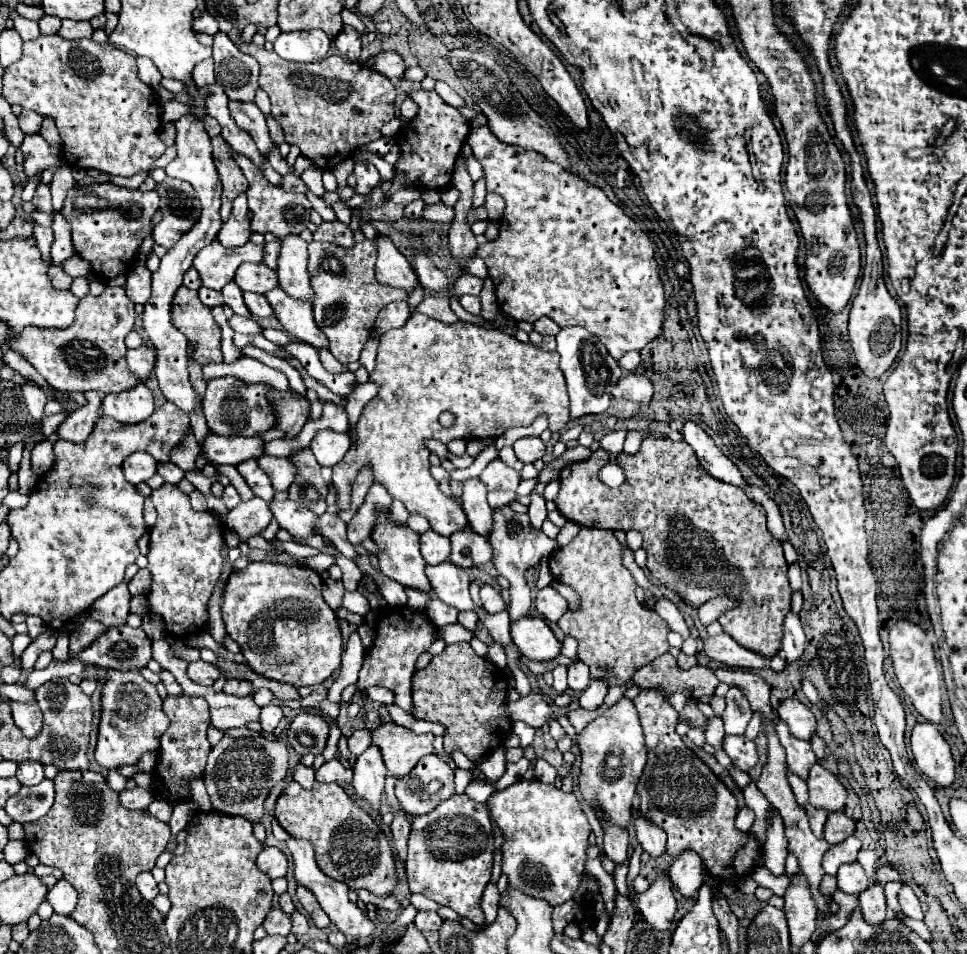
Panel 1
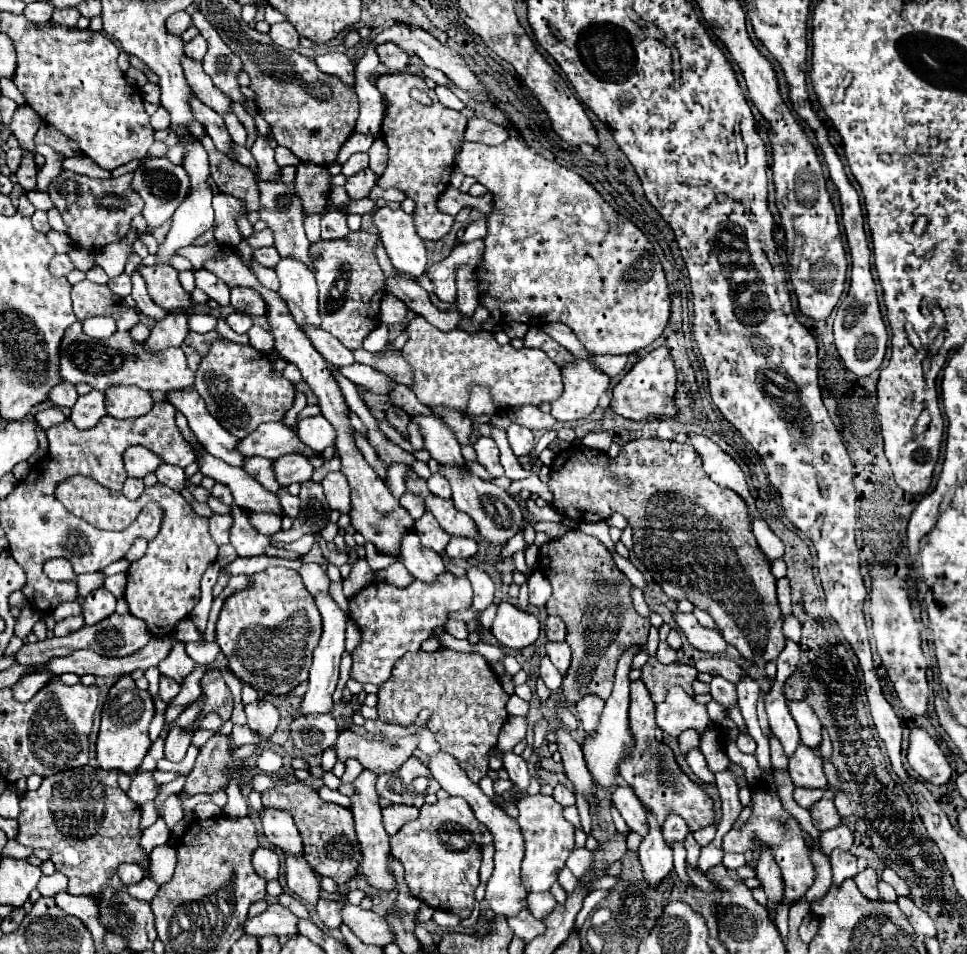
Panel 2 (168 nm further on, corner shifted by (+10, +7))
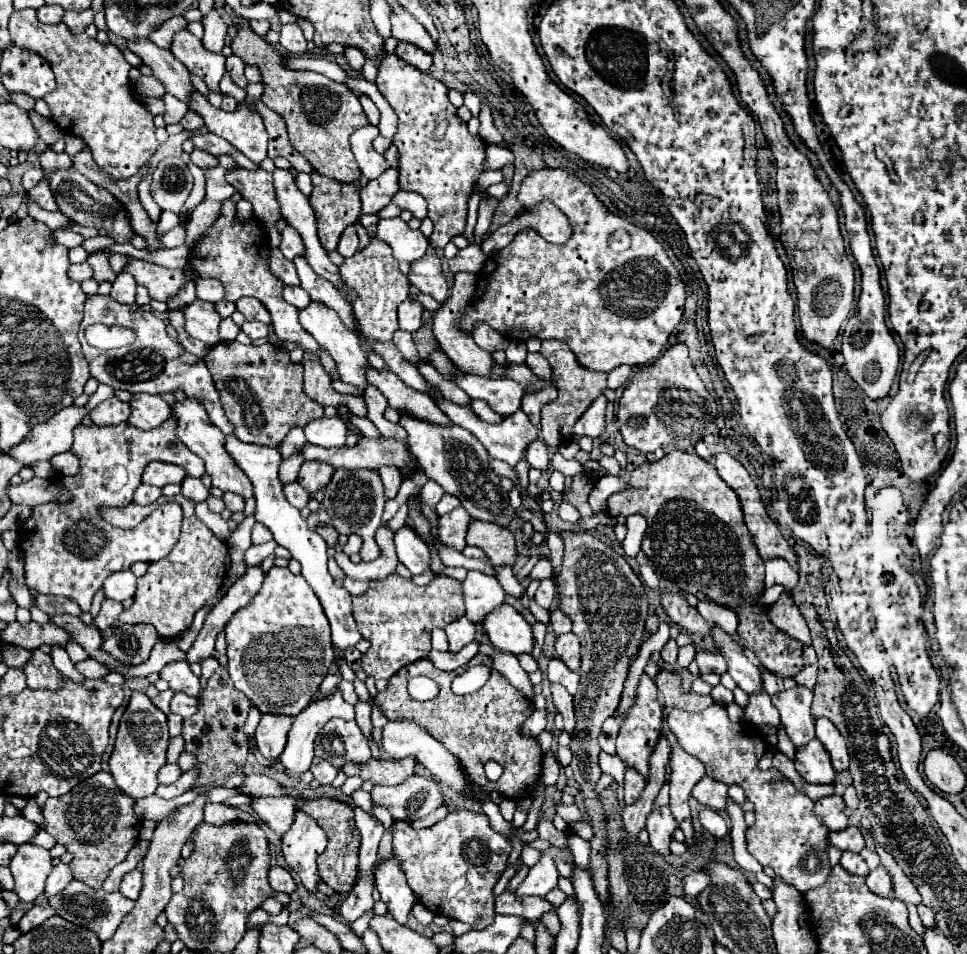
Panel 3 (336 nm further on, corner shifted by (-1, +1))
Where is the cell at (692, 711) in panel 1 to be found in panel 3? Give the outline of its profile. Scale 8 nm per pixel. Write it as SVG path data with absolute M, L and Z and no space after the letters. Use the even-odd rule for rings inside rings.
M713 703L711 707L707 707L701 713L669 709L667 723L669 723L669 729L673 731L673 735L677 737L677 741L681 743L681 747L705 765L705 771L711 779L721 781L725 785L743 787L747 799L753 803L755 817L757 817L755 825L747 829L747 849L749 849L749 853L763 867L771 867L777 873L777 877L781 877L785 883L793 885L801 893L823 885L827 881L829 873L831 873L831 865L829 865L829 859L827 859L827 833L829 833L829 829L815 817L813 801L807 795L803 795L801 791L797 791L795 785L781 771L777 771L777 769L761 771L757 767L759 757L763 757L763 753L769 747L765 743L761 731L749 721L731 721L725 707L719 705L719 703Z

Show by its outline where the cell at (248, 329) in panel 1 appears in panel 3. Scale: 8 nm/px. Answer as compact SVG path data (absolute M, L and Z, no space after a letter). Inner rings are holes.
M245 321L241 331L249 337L249 339L265 339L269 335L269 325L259 323L259 321Z

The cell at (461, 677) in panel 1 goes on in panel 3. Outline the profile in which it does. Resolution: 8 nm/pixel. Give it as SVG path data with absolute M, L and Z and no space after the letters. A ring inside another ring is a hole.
M479 653L467 665L459 667L457 671L439 671L429 659L419 659L417 663L409 663L409 667L401 667L401 671L397 671L397 675L393 675L393 679L389 679L389 687L375 695L375 703L379 705L381 713L389 721L411 719L411 721L419 723L421 727L425 727L437 741L441 741L445 745L445 749L451 755L461 759L461 767L465 767L465 775L469 775L469 779L473 779L473 783L477 783L477 787L481 787L485 793L499 791L507 799L513 799L513 797L523 799L527 795L533 795L533 787L541 779L543 751L539 745L535 745L537 743L535 737L521 733L521 725L535 711L533 701L527 699L519 689L515 689L495 669L493 669L489 681L479 691L475 691L471 695L455 695L451 691L451 681L459 673L463 673L465 669L469 669L473 665L493 667L493 661L491 661L491 657ZM417 675L425 675L425 677L433 679L435 683L439 683L439 687L441 687L439 697L425 701L425 703L411 699L411 695L407 693L407 681ZM491 759L503 765L503 781L495 781L495 783L487 781L483 765Z

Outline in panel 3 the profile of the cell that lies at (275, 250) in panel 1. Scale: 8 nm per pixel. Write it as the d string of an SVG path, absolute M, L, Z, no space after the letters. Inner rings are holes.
M271 249L269 267L271 267L271 271L273 271L285 285L299 285L299 279L297 279L297 271L295 271L293 261L285 259L279 249Z

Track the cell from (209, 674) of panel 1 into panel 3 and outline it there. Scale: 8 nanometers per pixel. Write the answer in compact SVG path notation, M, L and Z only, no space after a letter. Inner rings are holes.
M187 661L169 663L163 667L163 671L159 675L161 675L161 679L165 679L169 683L171 691L181 691L181 693L187 693L191 697L197 697L201 691L199 677L193 675Z

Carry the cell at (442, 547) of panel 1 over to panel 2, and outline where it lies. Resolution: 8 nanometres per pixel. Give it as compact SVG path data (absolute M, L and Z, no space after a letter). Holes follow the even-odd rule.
M424 513L418 521L416 521L416 527L414 527L416 535L420 537L422 545L436 551L436 553L444 553L444 547L450 539L450 535L446 531L440 529L440 525L436 523L436 519L430 515L430 513Z

